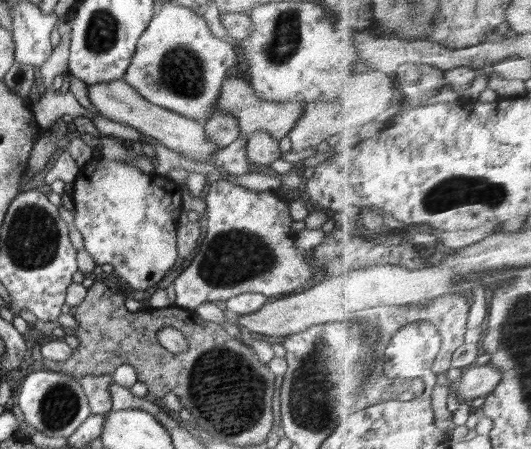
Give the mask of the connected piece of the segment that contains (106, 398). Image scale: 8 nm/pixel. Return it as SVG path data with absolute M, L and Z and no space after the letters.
M110 374L85 375L78 378L81 382L81 388L86 394L91 415L109 413L112 408L109 387L112 385L113 376Z

